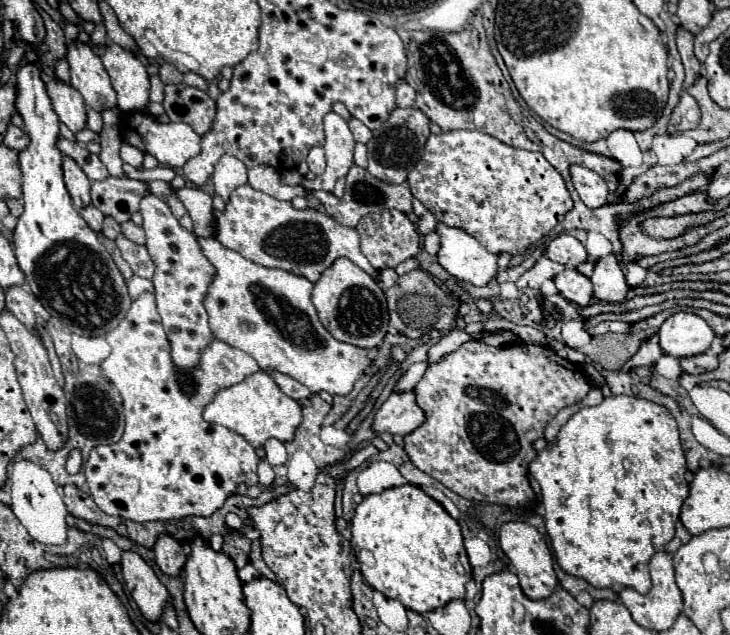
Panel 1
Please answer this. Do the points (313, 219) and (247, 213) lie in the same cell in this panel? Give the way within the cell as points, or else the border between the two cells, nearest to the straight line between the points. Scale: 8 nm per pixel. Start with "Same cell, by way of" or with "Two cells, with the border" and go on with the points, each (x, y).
Same cell, by way of (277, 217), (246, 223)

